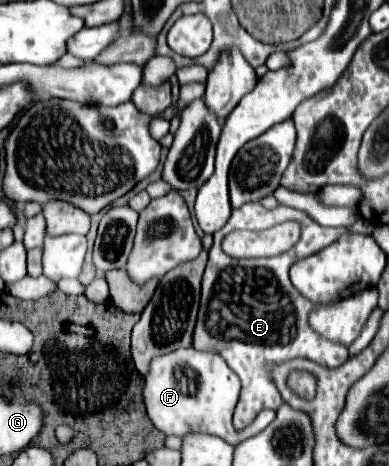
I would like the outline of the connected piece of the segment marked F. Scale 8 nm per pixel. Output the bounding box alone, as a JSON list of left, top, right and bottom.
[143,348,275,446]

